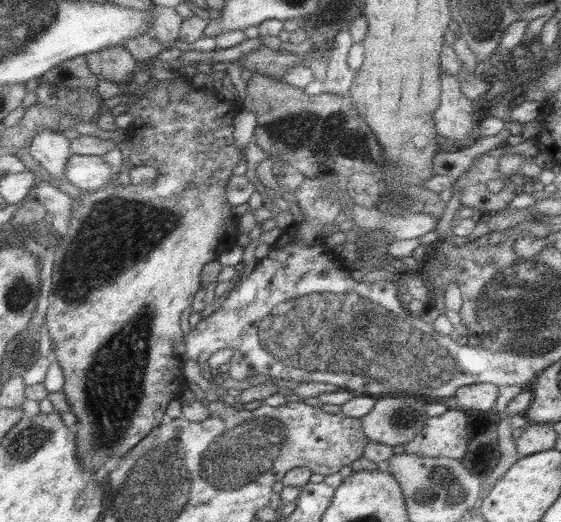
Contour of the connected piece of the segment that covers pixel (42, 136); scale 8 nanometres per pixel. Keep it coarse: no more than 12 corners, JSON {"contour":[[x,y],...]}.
{"contour":[[43,128],[29,153],[53,178],[66,178],[70,139]]}

